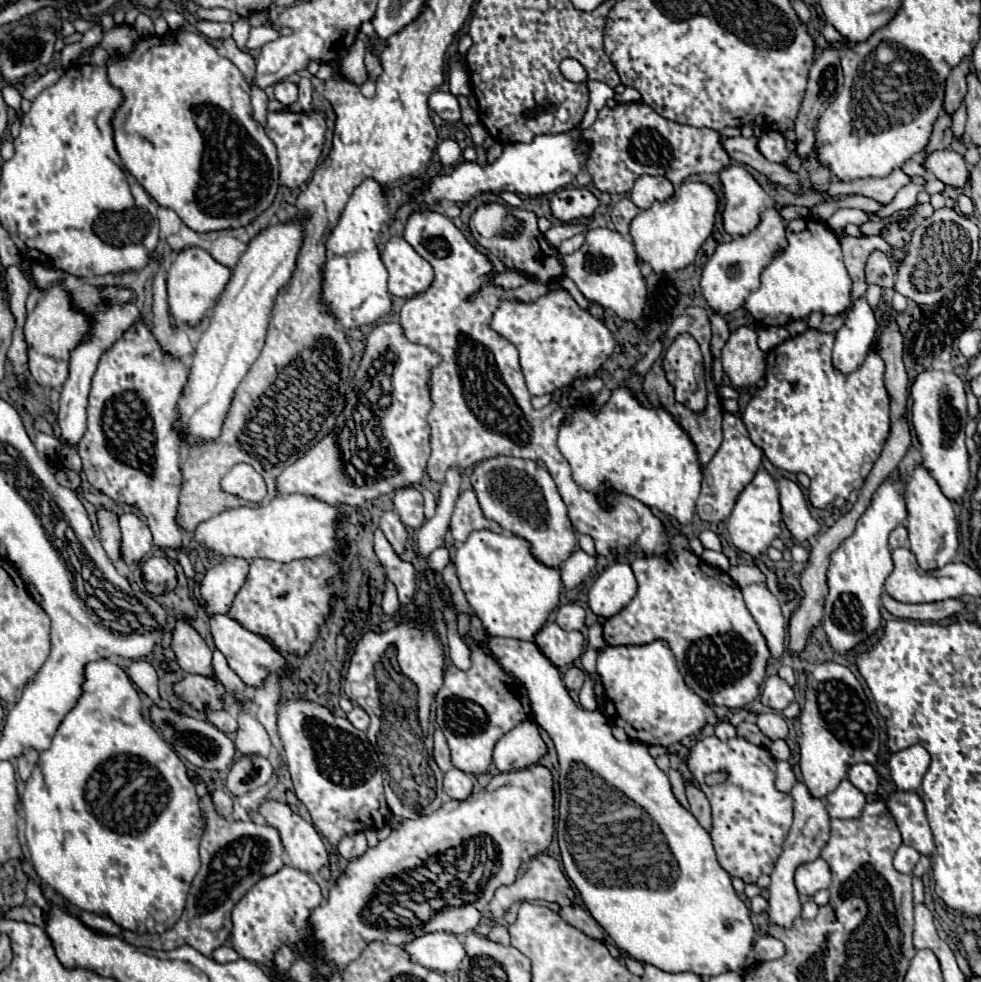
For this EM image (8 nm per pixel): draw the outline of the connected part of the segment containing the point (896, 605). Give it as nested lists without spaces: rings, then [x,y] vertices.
[[[882,592],[882,606],[896,618],[920,620],[920,622],[938,622],[962,610],[962,604],[958,600],[942,600],[930,604],[902,604],[890,598],[886,592]]]

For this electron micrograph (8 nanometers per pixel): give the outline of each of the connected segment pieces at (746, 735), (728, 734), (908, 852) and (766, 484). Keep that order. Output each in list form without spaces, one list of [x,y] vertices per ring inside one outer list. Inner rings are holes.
[[[748,722],[738,724],[738,736],[744,738],[744,740],[748,740],[748,742],[752,742],[752,744],[756,744],[756,746],[764,746],[764,748],[770,748],[770,744],[772,744],[770,738],[766,738],[766,736],[758,730],[756,724],[748,724]]]
[[[728,720],[718,722],[718,724],[716,724],[716,736],[718,736],[720,740],[734,738],[734,736],[736,736],[736,726],[732,726]]]
[[[902,844],[898,850],[896,850],[896,856],[894,856],[894,868],[902,874],[912,874],[916,862],[920,858],[920,852],[916,852],[912,846],[906,846]]]
[[[766,470],[756,472],[754,480],[740,492],[736,506],[728,518],[727,530],[734,546],[750,556],[760,556],[766,552],[766,548],[772,544],[774,538],[782,534],[782,514],[780,514],[780,502],[778,502],[778,488],[772,476]]]

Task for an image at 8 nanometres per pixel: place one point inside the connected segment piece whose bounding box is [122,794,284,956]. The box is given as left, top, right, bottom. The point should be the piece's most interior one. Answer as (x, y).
(235, 855)

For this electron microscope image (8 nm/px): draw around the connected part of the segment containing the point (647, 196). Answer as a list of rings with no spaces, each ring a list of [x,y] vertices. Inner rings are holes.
[[[642,176],[634,182],[630,190],[632,202],[640,208],[646,210],[650,208],[656,200],[666,200],[674,192],[674,186],[668,178],[658,178],[658,176]]]

